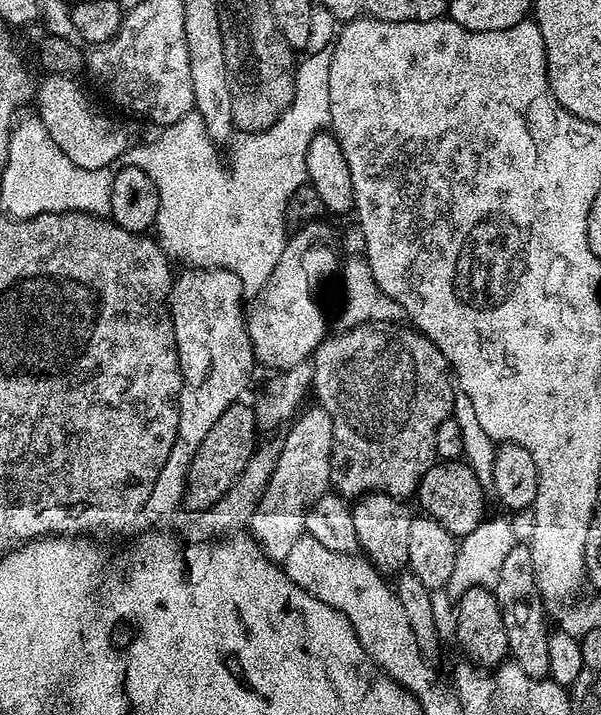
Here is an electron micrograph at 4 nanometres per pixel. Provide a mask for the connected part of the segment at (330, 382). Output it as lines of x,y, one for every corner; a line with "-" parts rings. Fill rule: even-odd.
360,325
327,335
313,352
312,394
331,418
331,485
345,499
382,492
396,499
417,493
420,479
437,461
434,445
438,426
451,417
456,393
448,360
435,343
419,331
394,330
385,325

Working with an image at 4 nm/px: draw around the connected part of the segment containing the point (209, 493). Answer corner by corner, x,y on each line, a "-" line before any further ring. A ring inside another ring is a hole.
237,402
222,410
222,416
214,426
210,426
210,432
206,438
202,438
202,444
194,454
190,462
188,476
184,480
183,507
189,508
189,513
205,512
212,508
234,486
234,478
246,470
246,462
250,454
255,450
258,438
256,423
256,409
251,403

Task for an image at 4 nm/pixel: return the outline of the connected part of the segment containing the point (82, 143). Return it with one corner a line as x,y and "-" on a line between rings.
51,74
43,78
45,80
36,92
36,104
40,107
39,118
46,126
50,138
54,138
62,154
66,154
66,158
70,158
74,166
86,170
111,169
123,154
129,151
127,126
120,120
111,120
110,117
103,116
88,101
87,94
75,84
75,79

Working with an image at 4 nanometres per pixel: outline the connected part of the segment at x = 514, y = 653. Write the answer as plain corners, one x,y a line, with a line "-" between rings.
518,542
505,559
495,586
496,601
502,610
502,626
506,626
506,642
511,659
530,678
545,679
550,670
550,628
544,625
546,609
534,578
534,558
530,558
528,544

